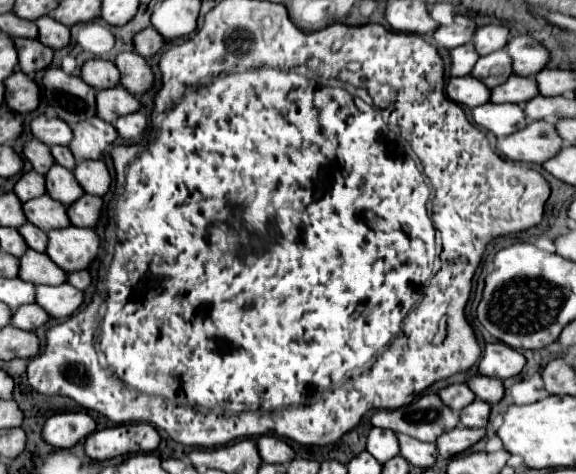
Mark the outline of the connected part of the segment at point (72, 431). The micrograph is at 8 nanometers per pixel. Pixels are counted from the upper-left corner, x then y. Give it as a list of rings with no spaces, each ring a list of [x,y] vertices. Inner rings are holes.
[[[74,411],[74,413],[56,413],[52,415],[42,429],[42,437],[54,445],[54,447],[64,447],[70,449],[74,447],[80,439],[88,437],[96,429],[94,419],[88,413]]]

